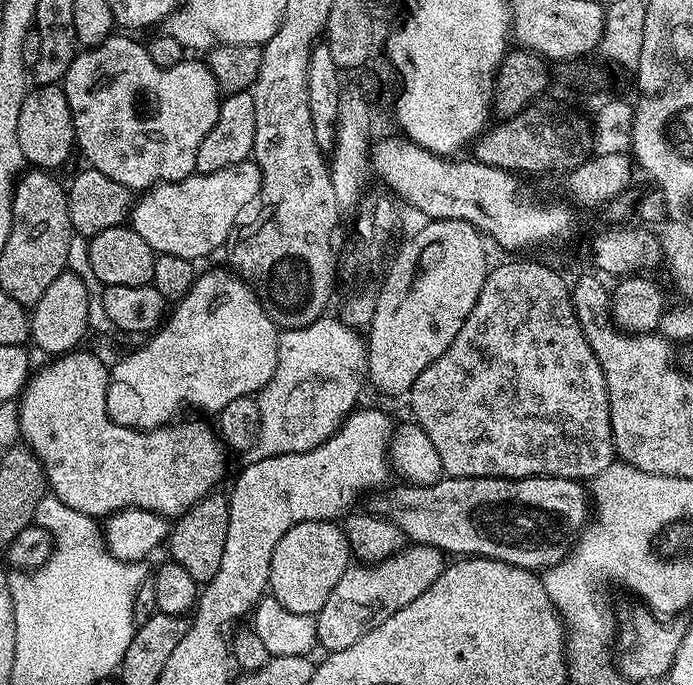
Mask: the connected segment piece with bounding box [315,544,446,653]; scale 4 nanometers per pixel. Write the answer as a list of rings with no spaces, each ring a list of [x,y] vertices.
[[[412,544],[380,563],[360,562],[355,566],[349,566],[342,574],[342,578],[338,578],[338,586],[334,586],[334,590],[330,590],[330,598],[326,598],[322,610],[315,615],[317,645],[321,649],[324,647],[325,653],[346,650],[346,646],[354,646],[354,642],[358,642],[358,638],[362,638],[362,634],[374,630],[374,626],[386,622],[386,618],[390,618],[390,614],[398,614],[398,610],[410,606],[410,602],[414,602],[414,598],[418,598],[423,592],[430,590],[432,583],[444,573],[445,567],[445,553],[425,544]]]

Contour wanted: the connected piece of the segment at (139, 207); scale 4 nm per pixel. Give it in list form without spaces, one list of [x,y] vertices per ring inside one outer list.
[[[249,158],[242,162],[234,162],[234,166],[222,166],[222,170],[202,172],[182,178],[178,182],[158,184],[143,193],[144,196],[135,201],[130,213],[130,227],[146,241],[157,254],[178,254],[178,258],[186,258],[200,262],[203,256],[216,252],[225,247],[228,233],[237,227],[240,215],[248,207],[257,203],[260,195],[260,171],[256,161]]]

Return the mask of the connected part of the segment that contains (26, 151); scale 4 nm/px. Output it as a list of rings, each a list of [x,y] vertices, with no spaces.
[[[42,84],[33,87],[22,102],[22,110],[18,114],[18,146],[22,146],[25,161],[36,170],[57,170],[68,159],[76,148],[74,134],[74,118],[70,118],[70,102],[66,102],[66,94],[60,84]]]

